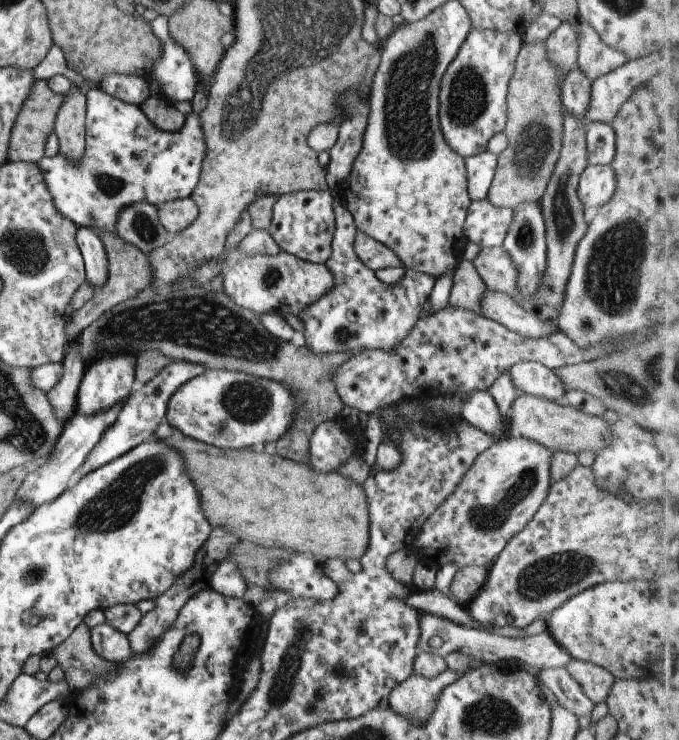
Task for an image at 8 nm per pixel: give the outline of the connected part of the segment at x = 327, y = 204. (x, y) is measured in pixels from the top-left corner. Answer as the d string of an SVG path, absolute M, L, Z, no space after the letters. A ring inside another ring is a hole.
M294 191L277 196L273 204L268 232L274 237L282 252L309 263L324 265L332 252L335 231L333 194L328 191Z

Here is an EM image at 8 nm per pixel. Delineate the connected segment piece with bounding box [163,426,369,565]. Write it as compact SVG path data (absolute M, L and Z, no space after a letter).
M171 426L172 435L163 442L179 452L185 473L199 492L206 520L214 529L228 530L243 542L265 547L312 552L321 565L330 559L346 562L364 554L369 539L369 510L363 488L348 476L332 471L319 473L308 463L277 455L272 449L221 449L183 435Z

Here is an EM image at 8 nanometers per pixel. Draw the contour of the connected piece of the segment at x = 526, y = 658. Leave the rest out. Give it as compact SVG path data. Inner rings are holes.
M422 614L420 619L420 636L418 636L418 647L421 651L433 653L444 658L450 652L462 652L466 656L485 661L486 664L502 665L508 659L515 659L524 664L536 666L538 670L549 668L566 668L567 662L572 659L564 650L556 644L553 636L546 631L537 635L524 638L511 638L488 633L480 629L459 625L454 621L433 614Z

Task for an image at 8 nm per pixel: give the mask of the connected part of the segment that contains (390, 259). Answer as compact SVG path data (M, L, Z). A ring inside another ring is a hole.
M357 230L354 245L358 258L374 272L380 269L403 268L401 258L385 244Z

